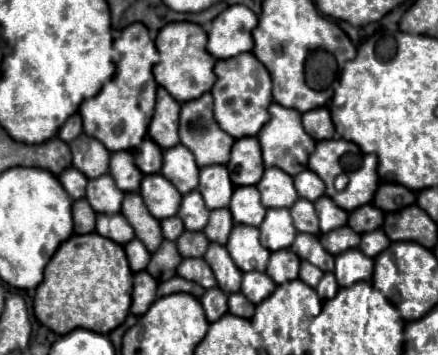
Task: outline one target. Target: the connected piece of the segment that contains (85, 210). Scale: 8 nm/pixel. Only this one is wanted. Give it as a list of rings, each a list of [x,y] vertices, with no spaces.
[[[79,199],[73,201],[73,221],[75,221],[75,233],[83,235],[83,233],[93,233],[95,231],[95,211],[91,209],[91,205],[87,203],[87,199]]]

